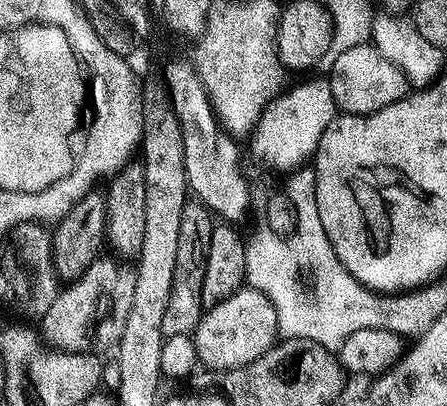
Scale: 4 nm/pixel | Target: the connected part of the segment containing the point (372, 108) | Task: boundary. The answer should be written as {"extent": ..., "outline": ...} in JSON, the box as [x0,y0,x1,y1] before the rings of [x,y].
{"extent":[328,42,408,115],"outline":[[[369,42],[345,50],[336,61],[329,64],[328,78],[334,106],[339,112],[348,115],[371,115],[396,101],[406,98],[408,84],[404,73],[377,51]]]}

